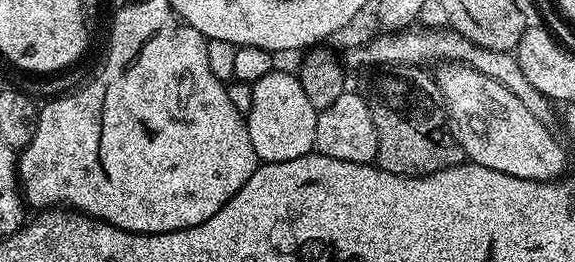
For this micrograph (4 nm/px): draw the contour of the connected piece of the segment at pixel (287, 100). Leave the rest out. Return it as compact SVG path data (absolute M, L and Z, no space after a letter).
M273 70L252 84L252 110L245 113L248 138L252 138L252 150L256 150L259 161L264 164L272 162L292 162L292 158L309 156L315 151L316 122L318 112L308 102L308 94L304 94L304 86L297 75L290 72Z

